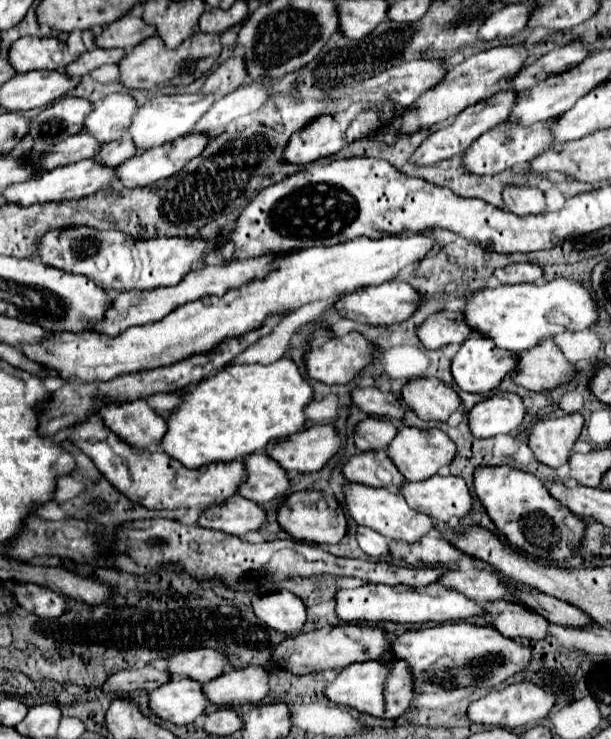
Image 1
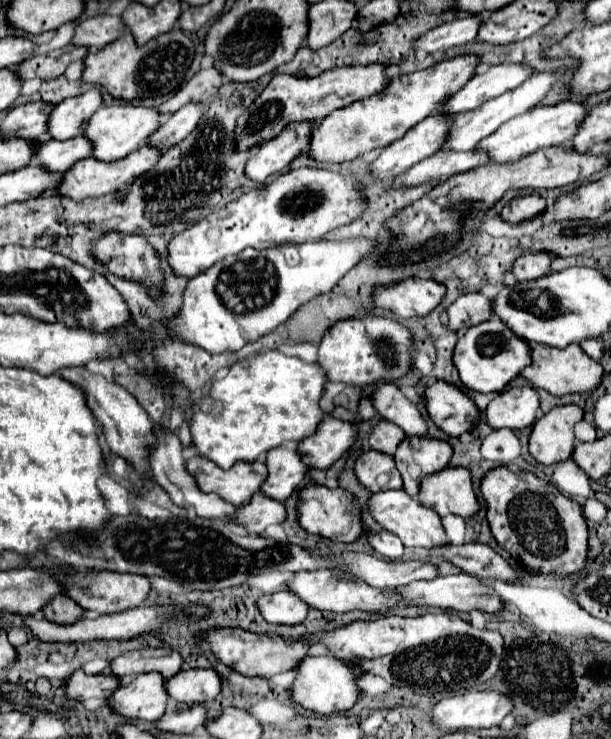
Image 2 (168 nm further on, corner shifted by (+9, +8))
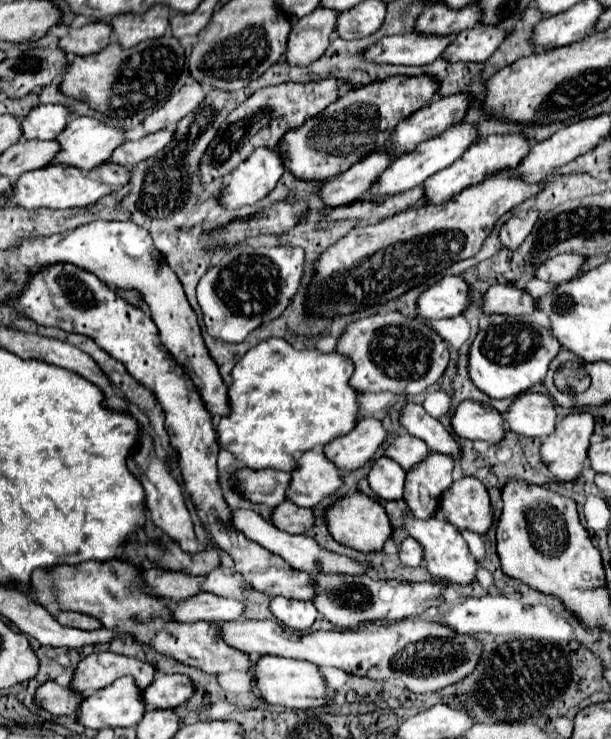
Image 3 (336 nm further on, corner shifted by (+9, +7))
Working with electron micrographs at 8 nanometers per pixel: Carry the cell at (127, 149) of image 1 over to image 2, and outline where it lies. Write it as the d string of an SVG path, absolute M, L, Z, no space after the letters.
M83 135L67 139L67 141L43 141L43 139L33 139L31 141L35 145L33 157L29 165L37 165L45 171L67 171L67 167L71 167L71 163L75 163L75 159L85 159L89 157L91 151L91 143L87 143L87 139Z

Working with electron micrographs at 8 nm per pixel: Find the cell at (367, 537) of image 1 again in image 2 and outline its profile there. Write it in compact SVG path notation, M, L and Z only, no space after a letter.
M383 531L383 533L371 533L369 537L373 549L377 553L381 553L383 557L389 557L391 561L397 561L397 559L403 559L405 555L405 545L401 543L401 539L389 531Z

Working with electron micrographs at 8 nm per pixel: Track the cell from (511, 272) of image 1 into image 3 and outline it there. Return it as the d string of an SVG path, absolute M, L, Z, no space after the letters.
M559 254L559 256L553 256L553 258L545 260L537 268L535 278L545 280L545 282L553 282L553 284L567 282L579 272L583 260L585 260L585 256L581 256L581 254Z

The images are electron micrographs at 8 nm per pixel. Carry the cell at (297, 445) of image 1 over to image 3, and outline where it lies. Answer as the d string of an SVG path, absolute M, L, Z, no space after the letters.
M361 418L347 436L335 438L323 452L339 470L351 472L373 458L385 436L387 430L381 426L379 420Z

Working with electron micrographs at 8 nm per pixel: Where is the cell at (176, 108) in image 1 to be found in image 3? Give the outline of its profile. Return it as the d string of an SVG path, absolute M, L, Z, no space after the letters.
M81 116L67 124L57 142L61 144L61 152L53 162L91 170L107 162L111 152L125 142L125 130L107 126L91 116Z

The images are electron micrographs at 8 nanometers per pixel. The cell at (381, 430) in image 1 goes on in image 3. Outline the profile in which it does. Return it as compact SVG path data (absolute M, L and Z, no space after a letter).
M399 434L385 450L385 456L389 456L391 460L395 460L397 464L401 464L405 470L409 470L411 466L419 464L425 456L427 456L429 448L423 440L411 436L411 434Z

